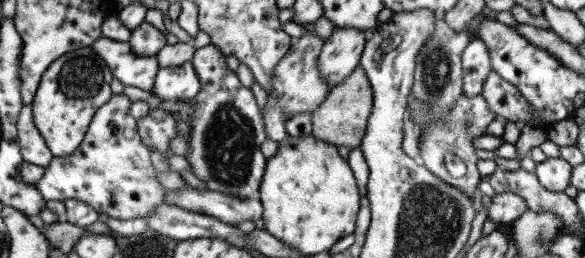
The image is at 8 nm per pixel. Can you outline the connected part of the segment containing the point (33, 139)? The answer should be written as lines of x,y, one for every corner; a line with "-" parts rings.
31,103
22,105
18,116
18,138
20,152
24,162
33,164
45,169
55,157
41,133
36,132
33,122
33,111

